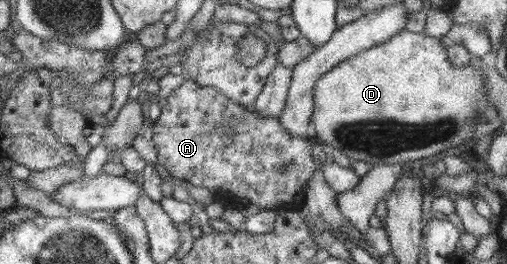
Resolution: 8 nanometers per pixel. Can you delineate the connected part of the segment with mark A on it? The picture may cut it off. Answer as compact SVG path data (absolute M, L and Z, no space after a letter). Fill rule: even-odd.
M186 79L170 93L168 103L162 107L152 129L158 161L160 165L164 165L171 177L184 179L196 187L207 187L212 191L215 201L225 207L252 203L262 210L298 210L304 201L307 183L319 167L315 156L317 144L311 137L294 137L280 125L277 118L263 117L260 120L252 108L238 105L219 89L202 87L190 79ZM226 128L230 128L228 137L222 137L220 130Z

